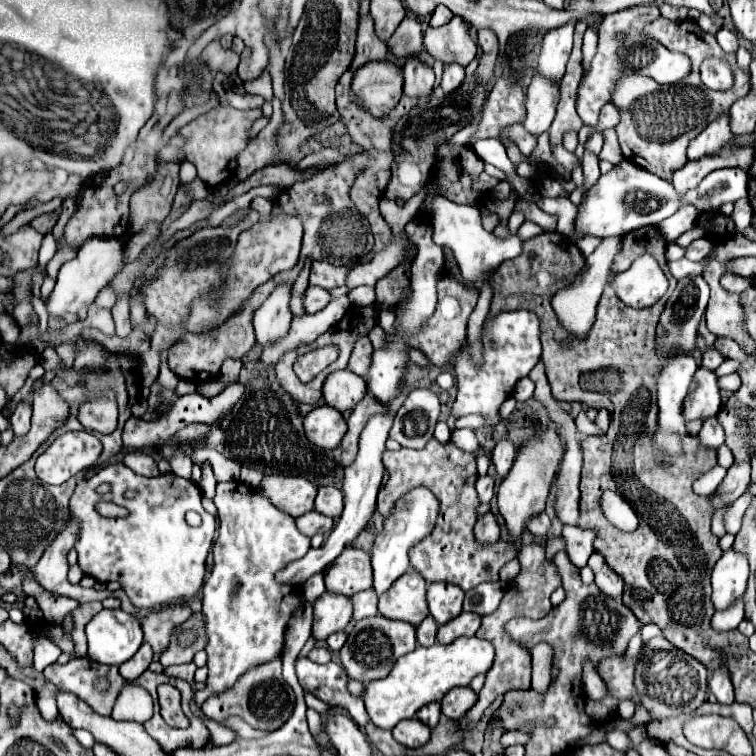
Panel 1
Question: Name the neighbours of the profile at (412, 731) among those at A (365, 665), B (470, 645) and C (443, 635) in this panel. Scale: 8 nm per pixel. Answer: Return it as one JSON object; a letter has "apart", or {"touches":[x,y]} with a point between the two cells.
{"A":"apart","B":{"touches":[402,720]},"C":"apart"}

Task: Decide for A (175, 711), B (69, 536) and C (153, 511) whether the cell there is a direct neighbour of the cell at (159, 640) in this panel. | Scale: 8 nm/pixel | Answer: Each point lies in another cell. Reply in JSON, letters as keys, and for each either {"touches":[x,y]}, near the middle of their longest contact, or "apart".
{"A":"apart","B":"apart","C":{"touches":[167,606]}}

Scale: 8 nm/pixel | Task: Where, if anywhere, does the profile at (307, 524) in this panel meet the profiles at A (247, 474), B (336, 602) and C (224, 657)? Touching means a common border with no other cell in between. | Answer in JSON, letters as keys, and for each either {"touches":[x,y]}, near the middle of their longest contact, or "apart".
{"A":"apart","B":"apart","C":{"touches":[300,531]}}

